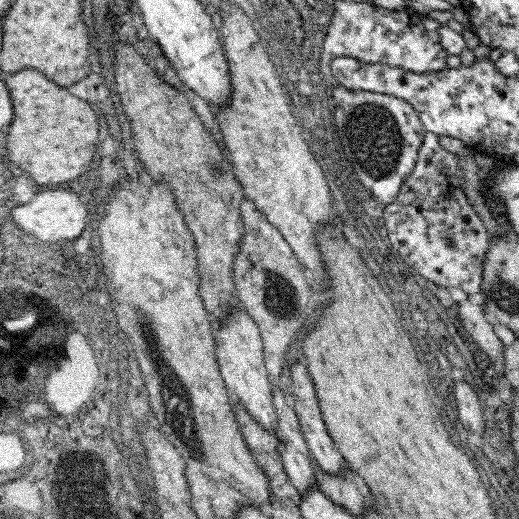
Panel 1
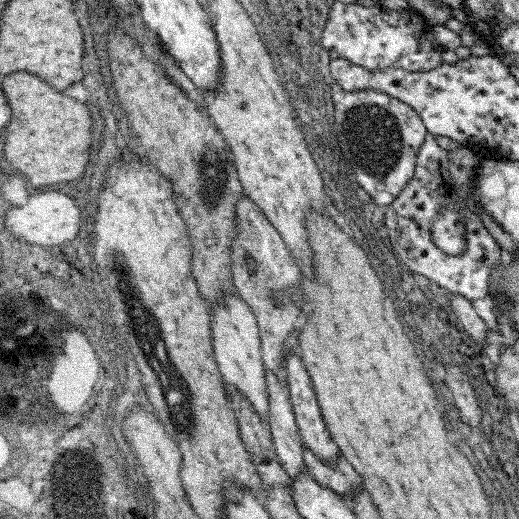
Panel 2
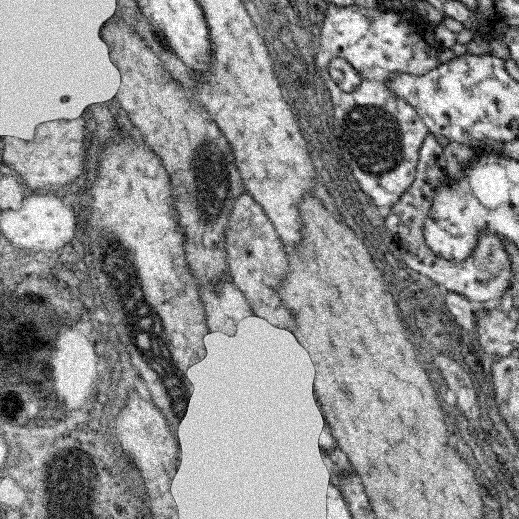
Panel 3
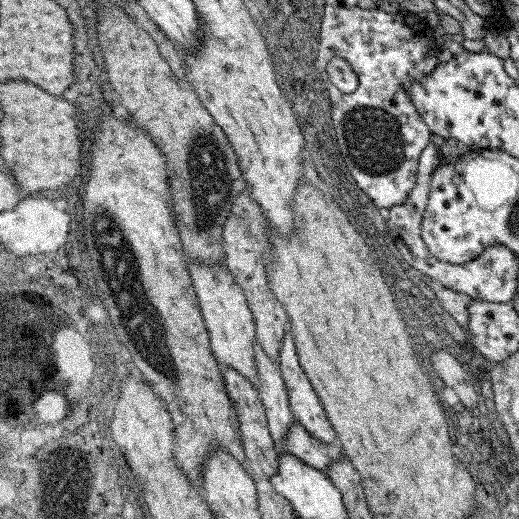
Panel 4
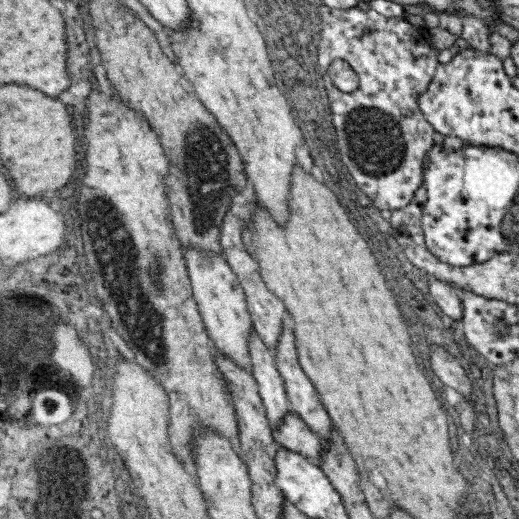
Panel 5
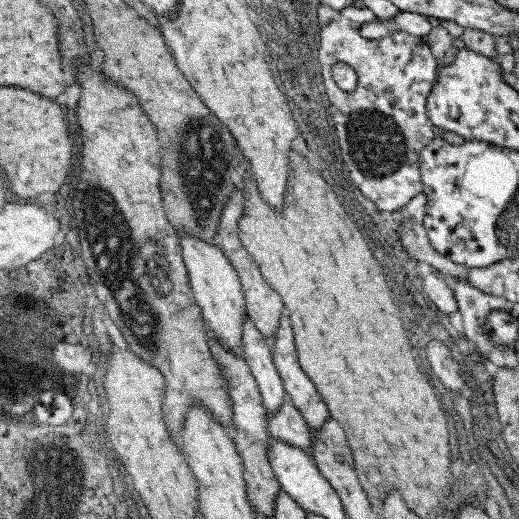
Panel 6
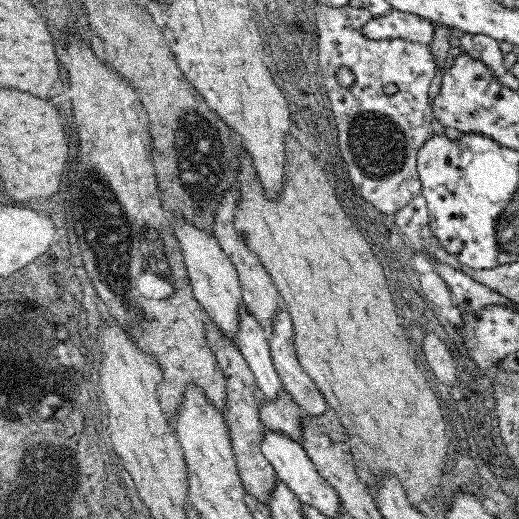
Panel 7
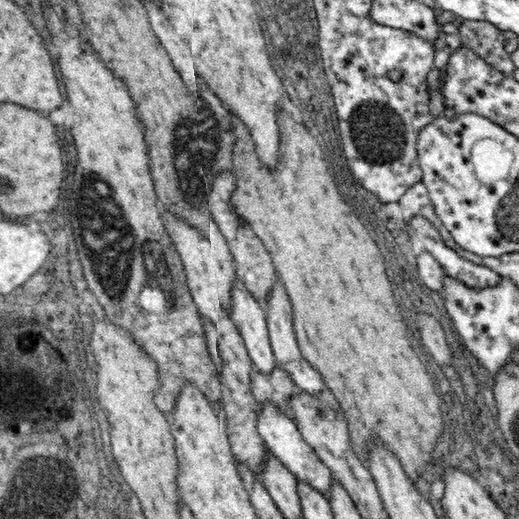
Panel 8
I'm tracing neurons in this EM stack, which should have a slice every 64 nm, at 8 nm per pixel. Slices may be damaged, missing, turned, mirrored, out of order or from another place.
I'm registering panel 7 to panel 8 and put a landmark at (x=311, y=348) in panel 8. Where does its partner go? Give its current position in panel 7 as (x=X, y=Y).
(x=312, y=362)

